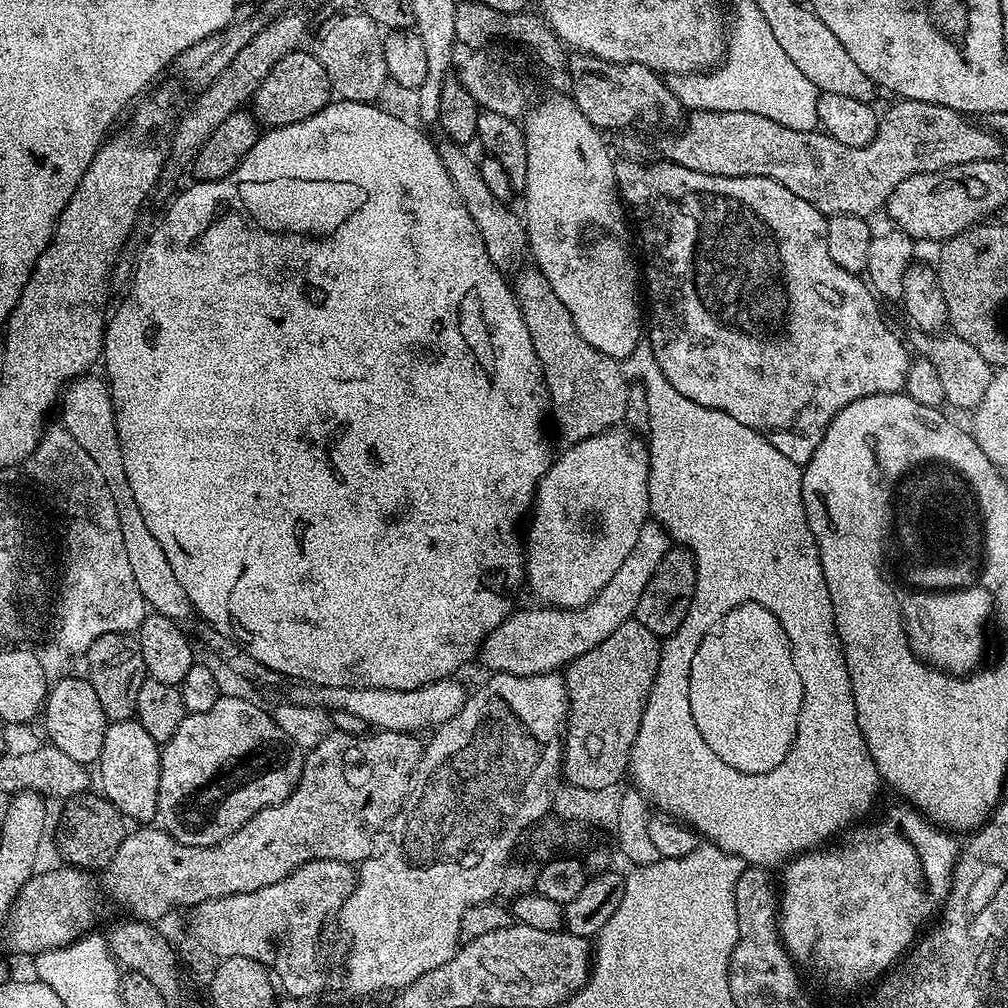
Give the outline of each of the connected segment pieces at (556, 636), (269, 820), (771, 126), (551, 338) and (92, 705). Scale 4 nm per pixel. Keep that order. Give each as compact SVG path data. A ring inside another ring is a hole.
M653 520L645 521L642 530L639 531L637 541L634 542L634 549L630 550L629 554L626 554L626 559L618 568L617 573L614 574L613 578L610 578L609 582L606 582L606 586L598 592L598 594L587 604L587 606L576 609L557 609L551 606L535 606L536 608L526 608L524 610L520 610L520 608L515 609L511 615L507 616L507 618L505 618L502 623L500 623L499 626L483 640L478 653L479 663L482 662L488 668L487 671L490 671L491 673L500 672L518 674L519 676L533 676L536 673L552 672L563 669L564 667L567 667L568 664L581 657L582 654L586 654L589 653L590 650L594 650L595 646L598 646L599 642L604 642L606 638L618 630L618 626L622 626L624 622L631 619L635 615L638 601L642 598L643 591L646 590L646 583L650 582L650 578L653 577L654 571L658 568L658 563L662 562L662 558L665 557L667 543L670 539L671 537L668 535L668 532L665 531L660 524Z
M339 730L329 731L316 746L307 749L304 765L302 766L302 774L298 778L298 782L294 786L292 793L282 802L278 802L261 812L256 812L254 818L250 818L250 822L246 822L246 826L242 826L237 832L230 834L230 838L226 838L221 844L215 844L214 846L186 846L182 842L175 840L171 834L165 832L163 827L133 827L133 832L131 829L125 835L122 846L118 846L118 851L114 854L114 858L110 858L110 862L102 869L104 892L118 907L125 908L128 911L125 913L131 914L135 919L145 922L160 922L156 920L162 919L167 914L168 908L185 908L185 910L191 910L196 905L202 902L210 902L214 898L226 898L234 894L248 894L254 890L262 890L262 886L274 886L274 882L282 882L282 878L286 878L291 872L296 872L306 862L314 862L315 860L340 860L344 864L359 865L361 862L367 860L369 856L373 855L374 849L377 847L376 835L380 831L383 833L391 825L392 819L399 814L400 807L404 805L404 799L410 790L412 775L420 761L422 751L422 740L420 739L421 737L419 735L411 732L381 732L379 730L372 730L367 734L355 736L349 732Z
M901 100L895 101L896 105L880 116L880 125L876 131L876 136L867 144L859 148L858 146L842 146L842 142L838 142L833 136L828 135L823 130L813 130L803 132L802 130L790 130L786 126L782 126L778 122L770 122L768 118L762 118L758 114L750 114L749 112L693 112L687 117L686 123L683 125L684 132L680 132L677 136L672 136L664 144L665 161L677 164L678 166L686 166L686 170L698 170L702 174L714 174L715 176L761 176L762 178L774 178L774 182L778 182L782 186L786 186L786 190L790 190L790 194L798 194L798 198L803 198L805 202L810 202L810 206L814 206L825 217L841 216L842 214L854 214L865 218L871 217L871 212L876 212L885 207L890 198L890 194L894 194L894 190L900 182L906 182L906 178L910 178L914 174L926 174L927 172L937 172L943 168L953 168L959 164L969 164L970 162L982 162L983 160L995 160L1001 154L1000 147L1002 141L994 132L989 132L987 127L971 124L969 117L963 112L955 112L946 106L938 106L930 102L918 102L917 100Z
M521 267L514 276L514 291L526 330L530 330L530 342L534 342L534 354L538 354L542 366L550 416L556 419L556 428L564 442L577 444L623 425L630 380L624 375L621 361L602 354L602 350L594 350L594 346L578 334L570 310L558 302L558 294L554 294L539 268Z
M83 675L64 676L49 687L42 709L43 720L48 731L47 743L62 750L66 758L85 766L95 765L99 761L110 722L98 702L98 694L94 694L94 686L90 686Z

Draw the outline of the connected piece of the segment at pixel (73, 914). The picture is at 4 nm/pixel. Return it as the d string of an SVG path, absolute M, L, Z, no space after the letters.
M59 866L49 872L41 871L33 874L22 886L18 898L12 903L12 911L7 913L8 929L4 932L4 940L16 952L25 952L29 958L42 952L53 952L55 948L66 948L79 940L81 936L89 935L96 924L96 915L100 912L100 892L91 880L87 871L71 866Z

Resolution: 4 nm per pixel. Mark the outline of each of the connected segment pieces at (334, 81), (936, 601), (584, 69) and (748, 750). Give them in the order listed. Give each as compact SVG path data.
M345 10L332 14L320 24L316 32L314 54L326 70L328 87L341 100L371 104L379 101L384 87L389 87L384 42L381 29L364 12Z
M981 584L960 589L912 592L901 599L901 620L917 656L949 675L971 675L977 671L983 663L984 626L994 612L992 595Z
M576 54L567 61L566 72L567 75L572 75L572 89L570 89L572 101L576 103L576 108L582 110L582 114L586 114L586 118L598 129L632 130L635 124L645 124L648 128L668 128L671 124L678 123L679 125L685 115L686 109L678 102L678 98L674 98L674 94L668 89L661 73L652 72L641 64L615 64L606 62L597 56Z
M743 603L742 606L735 607L734 610L728 612L724 618L728 622L736 622L736 638L710 638L698 646L690 670L690 710L698 732L702 734L702 738L705 739L710 750L715 752L722 762L726 762L728 766L738 770L739 773L768 773L785 760L786 754L789 753L790 746L796 737L798 714L801 712L802 680L796 670L789 638L787 638L786 632L782 629L782 624L778 622L778 618L775 618L774 614L770 613L770 610L760 603Z

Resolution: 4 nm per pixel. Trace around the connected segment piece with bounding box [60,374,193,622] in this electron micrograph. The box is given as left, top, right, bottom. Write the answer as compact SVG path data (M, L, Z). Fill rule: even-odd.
M85 374L73 380L64 389L60 399L61 425L78 442L78 446L81 446L82 450L97 463L98 470L102 472L102 478L106 481L106 486L110 486L110 496L114 499L115 510L118 513L118 524L121 527L126 555L129 556L130 570L133 571L134 580L145 603L155 615L184 622L188 616L191 617L193 606L186 598L181 583L176 579L174 570L171 569L166 559L165 551L154 538L154 534L150 534L150 528L146 525L146 520L142 518L134 492L126 478L111 389L101 377L100 379L94 377L95 375Z

